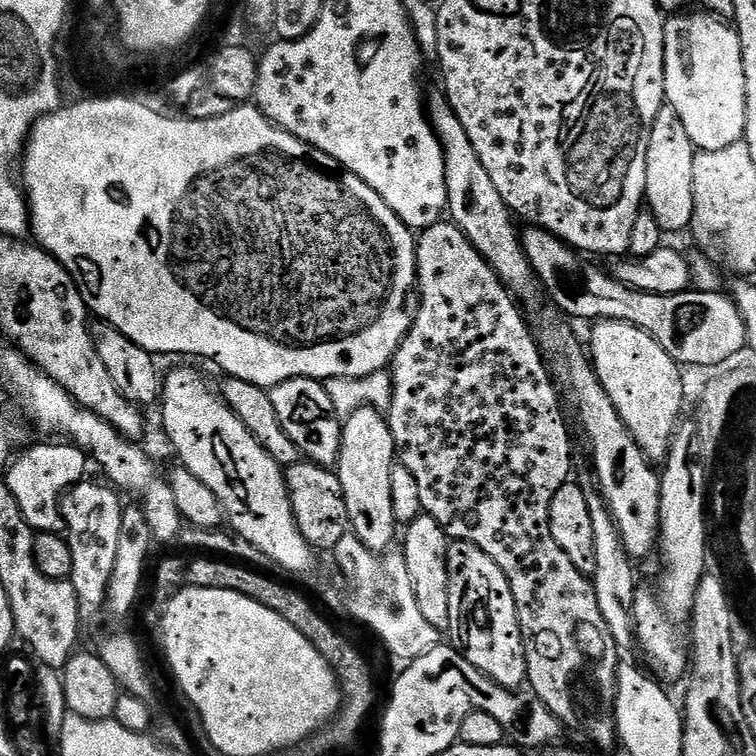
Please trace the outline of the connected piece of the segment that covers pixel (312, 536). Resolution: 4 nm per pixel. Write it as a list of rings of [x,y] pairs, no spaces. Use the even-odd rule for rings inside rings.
[[[301,462],[290,466],[284,473],[288,487],[288,497],[300,527],[300,533],[306,538],[311,548],[317,550],[335,550],[338,542],[349,535],[346,498],[342,494],[342,482],[331,467],[311,462]]]

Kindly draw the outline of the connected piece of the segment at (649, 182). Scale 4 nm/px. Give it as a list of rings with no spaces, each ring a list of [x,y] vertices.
[[[665,102],[654,118],[654,130],[650,130],[650,146],[646,150],[646,190],[644,198],[647,211],[654,214],[658,226],[666,234],[692,228],[694,214],[694,158],[698,149],[690,142],[678,110]]]

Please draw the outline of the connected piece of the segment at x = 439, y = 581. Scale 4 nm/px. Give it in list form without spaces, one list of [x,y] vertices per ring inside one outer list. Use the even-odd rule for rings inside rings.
[[[422,514],[407,525],[405,534],[402,536],[402,544],[404,540],[404,549],[402,555],[406,562],[406,570],[410,570],[410,582],[414,586],[414,598],[418,598],[418,610],[422,610],[422,618],[426,618],[426,622],[430,622],[430,626],[447,630],[450,626],[450,570],[448,569],[448,546],[450,537],[444,533],[444,528],[434,519],[433,516]]]

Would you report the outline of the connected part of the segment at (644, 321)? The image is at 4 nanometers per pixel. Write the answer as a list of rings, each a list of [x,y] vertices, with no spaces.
[[[535,226],[525,229],[522,241],[526,258],[541,289],[565,317],[573,316],[568,318],[587,322],[621,320],[630,326],[638,326],[638,330],[646,330],[646,334],[650,334],[654,342],[658,342],[658,346],[662,346],[662,350],[666,350],[666,354],[670,354],[670,358],[679,365],[715,366],[748,347],[746,322],[731,295],[695,290],[678,294],[643,292],[622,283],[611,271],[584,269],[576,249],[568,247],[553,232]]]

